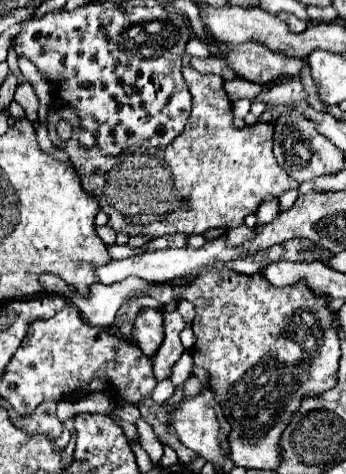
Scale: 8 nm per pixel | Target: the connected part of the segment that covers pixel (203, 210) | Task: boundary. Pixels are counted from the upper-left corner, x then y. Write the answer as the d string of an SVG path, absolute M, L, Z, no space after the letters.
M190 66L182 68L184 82L192 94L192 112L186 128L178 134L172 144L160 146L154 154L148 150L124 152L118 156L106 156L98 146L66 146L62 148L82 182L82 188L96 198L100 208L110 216L108 226L116 232L124 232L128 236L164 236L164 234L204 234L210 228L222 226L240 226L246 214L254 214L260 202L268 196L280 198L286 190L298 188L300 184L290 178L272 154L272 124L254 124L236 130L232 126L232 108L230 100L224 94L224 78L216 74L200 74Z

